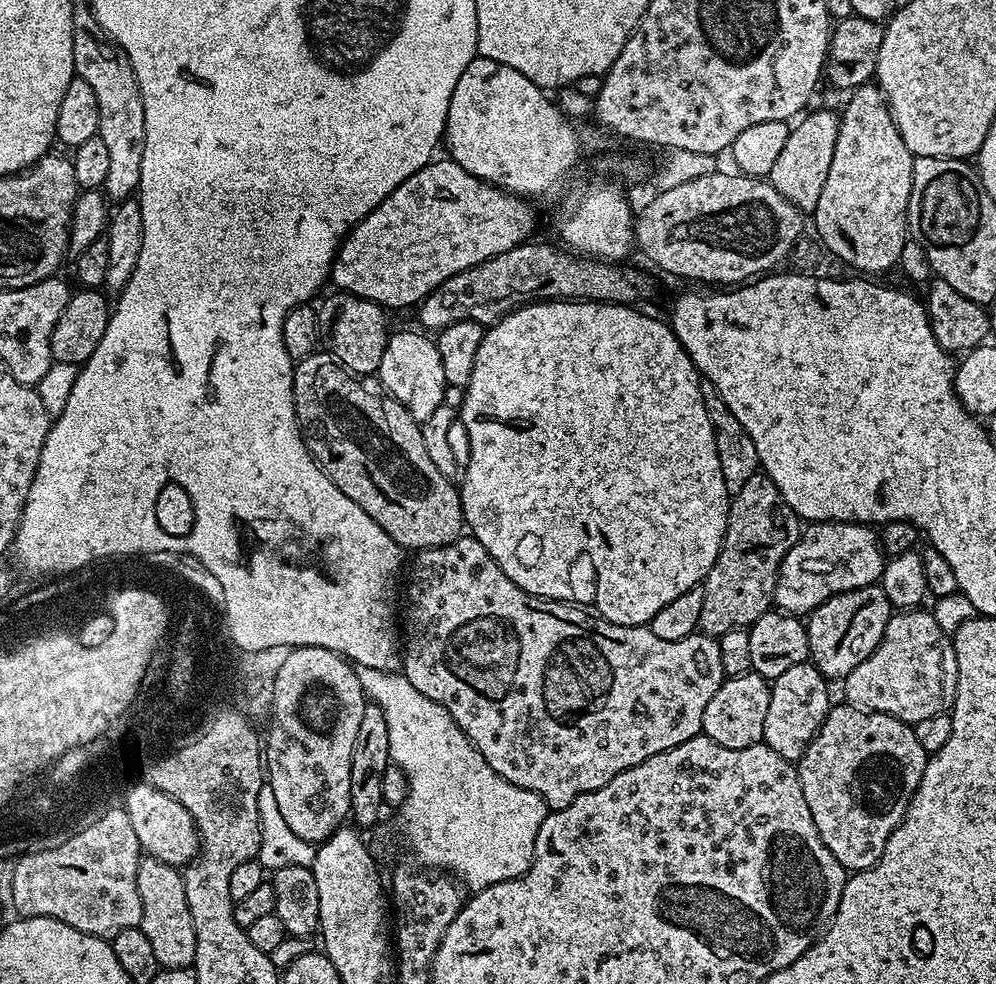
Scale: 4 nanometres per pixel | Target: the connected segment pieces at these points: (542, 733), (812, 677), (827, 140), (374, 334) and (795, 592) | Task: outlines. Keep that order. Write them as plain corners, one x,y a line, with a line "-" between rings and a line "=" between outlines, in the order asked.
471,534
461,535
460,539
443,544
437,548
426,548
415,553
412,569
408,572
408,597
403,597
402,604
408,609
402,612
402,628
408,631
408,641
402,644
402,675
426,698
441,704
454,718
457,726
464,731
466,738
490,762
490,770
497,772
506,782
514,782
514,786
522,786
531,792
537,792
549,809
565,808
587,792
606,786
618,774
646,762
646,758
654,758
654,754
662,754
690,738
701,735
704,727
706,706
710,706
710,698
724,683
726,677
722,670
722,658
718,655
719,639
703,634
693,634
686,638
678,638
674,642
666,642
666,638
658,638
651,627
622,626
585,610
571,602
562,600
546,600
542,596
531,596
522,590
494,562
494,558
=
811,662
790,666
770,684
770,706
766,706
766,726
763,743
770,750
782,754
782,758
793,762
799,761
806,746
816,736
816,731
826,718
830,701
828,701
829,681
=
809,111
799,121
801,124
797,128
793,127
789,131
786,146
782,146
778,159
774,162
774,170
770,170
766,178
768,183
774,186
774,190
778,190
778,194
782,194
782,198
786,198
786,202
790,202
802,214
815,213
818,198
822,198
822,186
826,186
826,178
830,174
830,161
834,158
834,146
838,142
838,130
840,129
840,117
835,111
833,113
811,112
=
337,291
335,295
326,297
318,304
316,317
323,347
331,353
337,364
343,364
357,376
379,373
382,350
386,350
390,335
389,313
373,300
354,296
350,292
=
841,520
809,523
801,531
799,540
788,551
778,570
775,607
789,614
811,614
819,604
826,602
832,596
842,594
846,590
858,590
862,586
877,583
884,569
885,559
886,553
880,546
879,535
867,524
851,524

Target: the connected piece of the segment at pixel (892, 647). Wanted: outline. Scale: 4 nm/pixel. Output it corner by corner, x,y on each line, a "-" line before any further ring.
900,610
890,618
874,654
843,677
843,699
864,712
881,712
914,726
922,718
934,718
934,714
951,709
957,682
952,636
938,626
931,611

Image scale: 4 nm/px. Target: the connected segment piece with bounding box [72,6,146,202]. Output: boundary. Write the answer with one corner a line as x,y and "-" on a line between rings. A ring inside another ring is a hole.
88,6
72,9
74,66
76,76
85,80
98,98
99,135
110,153
110,167
102,189
109,201
130,200
137,195
142,178
142,150
146,146
146,114
142,94
130,58
109,40

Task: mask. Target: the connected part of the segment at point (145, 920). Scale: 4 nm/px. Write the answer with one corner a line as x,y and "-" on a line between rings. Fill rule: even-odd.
145,855
138,866
138,898
142,898
139,928
150,938
161,968
192,968
196,963
196,931
186,906
186,886
179,867

